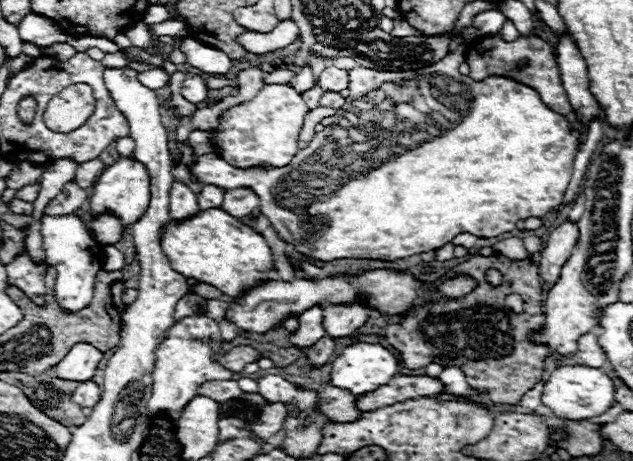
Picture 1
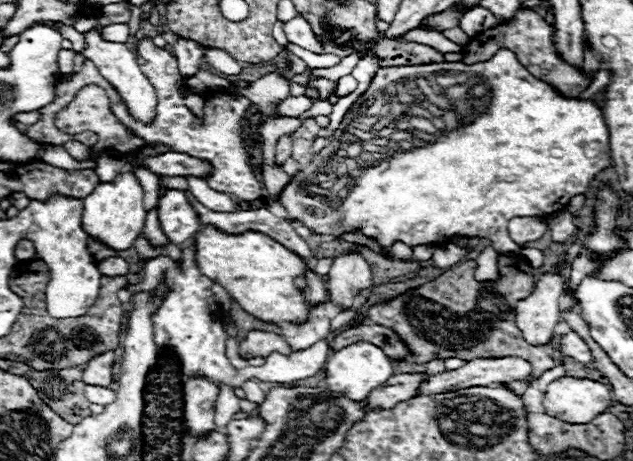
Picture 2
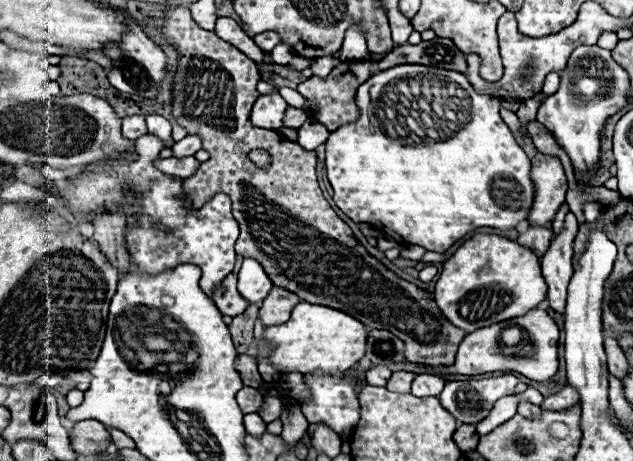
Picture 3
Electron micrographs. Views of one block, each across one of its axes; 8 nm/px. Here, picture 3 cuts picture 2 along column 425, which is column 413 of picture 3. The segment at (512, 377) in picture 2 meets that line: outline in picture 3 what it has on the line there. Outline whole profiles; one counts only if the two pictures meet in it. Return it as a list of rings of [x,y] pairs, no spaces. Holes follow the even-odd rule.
[[[418,374],[412,382],[412,394],[418,398],[426,398],[426,396],[438,396],[444,390],[446,380],[440,376],[432,376],[432,374]]]

